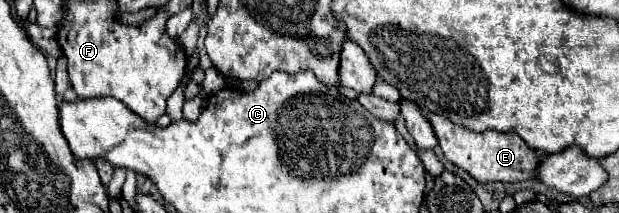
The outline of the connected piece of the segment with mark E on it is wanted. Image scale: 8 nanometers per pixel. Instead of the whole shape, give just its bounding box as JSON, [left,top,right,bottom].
[428,114,538,184]

